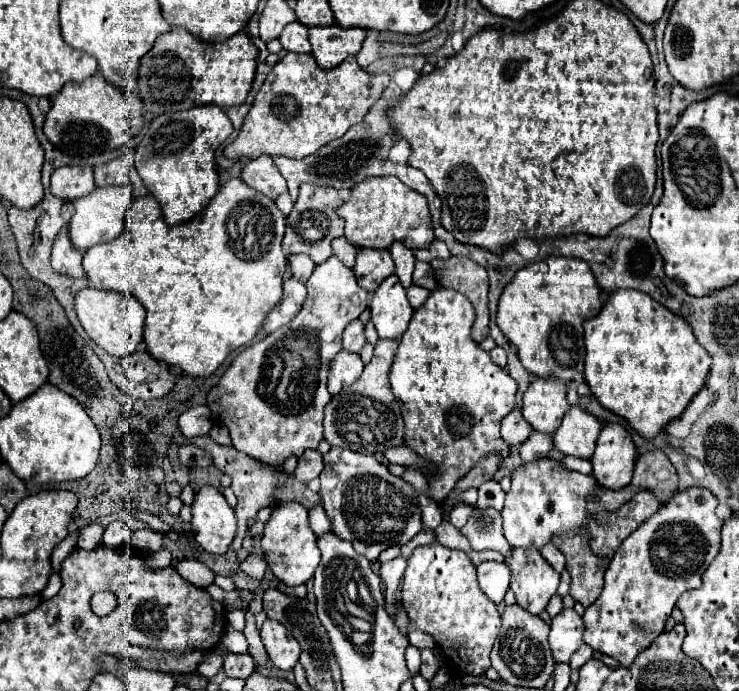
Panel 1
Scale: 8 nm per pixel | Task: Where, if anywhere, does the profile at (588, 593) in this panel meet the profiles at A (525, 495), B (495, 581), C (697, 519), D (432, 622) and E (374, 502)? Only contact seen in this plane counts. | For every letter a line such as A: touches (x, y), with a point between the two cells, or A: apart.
A: touches (592, 551)
B: apart
C: touches (603, 584)
D: apart
E: apart

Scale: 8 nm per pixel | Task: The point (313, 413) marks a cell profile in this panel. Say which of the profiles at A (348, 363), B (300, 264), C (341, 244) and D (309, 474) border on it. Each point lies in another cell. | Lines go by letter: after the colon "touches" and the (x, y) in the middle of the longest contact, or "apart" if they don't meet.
A: touches (328, 373)
B: touches (310, 275)
C: touches (342, 262)
D: touches (307, 450)

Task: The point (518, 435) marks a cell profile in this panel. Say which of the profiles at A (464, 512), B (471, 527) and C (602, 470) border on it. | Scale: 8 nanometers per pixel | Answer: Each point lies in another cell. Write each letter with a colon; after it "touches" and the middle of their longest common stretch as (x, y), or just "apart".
A: apart
B: apart
C: apart

